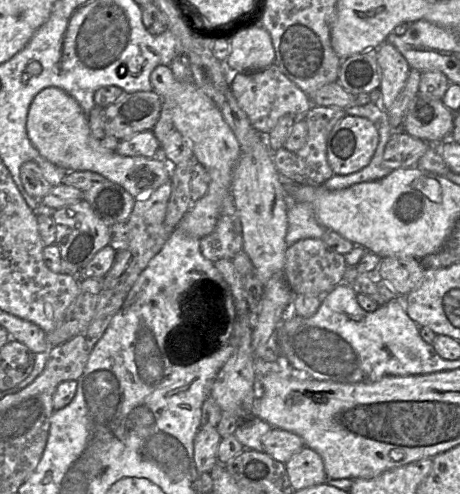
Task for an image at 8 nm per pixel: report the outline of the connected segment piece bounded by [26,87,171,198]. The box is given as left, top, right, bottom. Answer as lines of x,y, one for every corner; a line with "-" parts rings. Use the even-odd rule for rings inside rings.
46,87
37,93
28,109
27,135
42,157
67,171
92,171
120,185
134,198
143,197
167,181
171,182
170,165
163,157
122,156
103,150
93,140
88,116
78,102
58,87

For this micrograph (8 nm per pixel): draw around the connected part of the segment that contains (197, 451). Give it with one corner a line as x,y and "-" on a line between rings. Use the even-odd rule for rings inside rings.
204,426
198,430
194,439
194,461
199,475
210,473
218,463
217,451
221,439
216,427

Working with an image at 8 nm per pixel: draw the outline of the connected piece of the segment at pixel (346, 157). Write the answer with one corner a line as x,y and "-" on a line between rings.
345,115
331,130
327,140
327,160
337,175
360,171
371,161
379,142
372,121

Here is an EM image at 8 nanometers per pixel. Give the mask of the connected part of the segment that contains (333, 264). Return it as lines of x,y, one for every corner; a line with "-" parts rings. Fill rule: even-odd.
319,238
302,239
289,246
285,253
284,276
294,295
324,296
343,282
348,265
343,254
330,250

